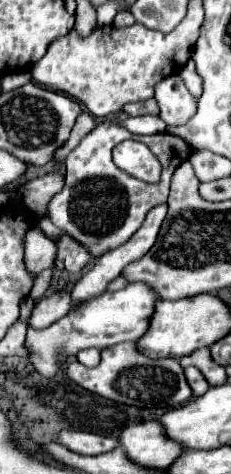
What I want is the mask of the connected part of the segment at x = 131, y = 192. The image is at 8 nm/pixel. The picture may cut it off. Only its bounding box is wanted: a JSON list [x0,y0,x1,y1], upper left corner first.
[47,121,189,257]

